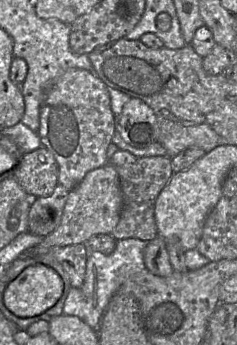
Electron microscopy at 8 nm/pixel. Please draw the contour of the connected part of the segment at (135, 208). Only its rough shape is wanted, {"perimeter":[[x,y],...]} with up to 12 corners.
{"perimeter":[[171,158],[115,166],[123,208],[111,234],[158,236],[155,202],[174,174]]}

